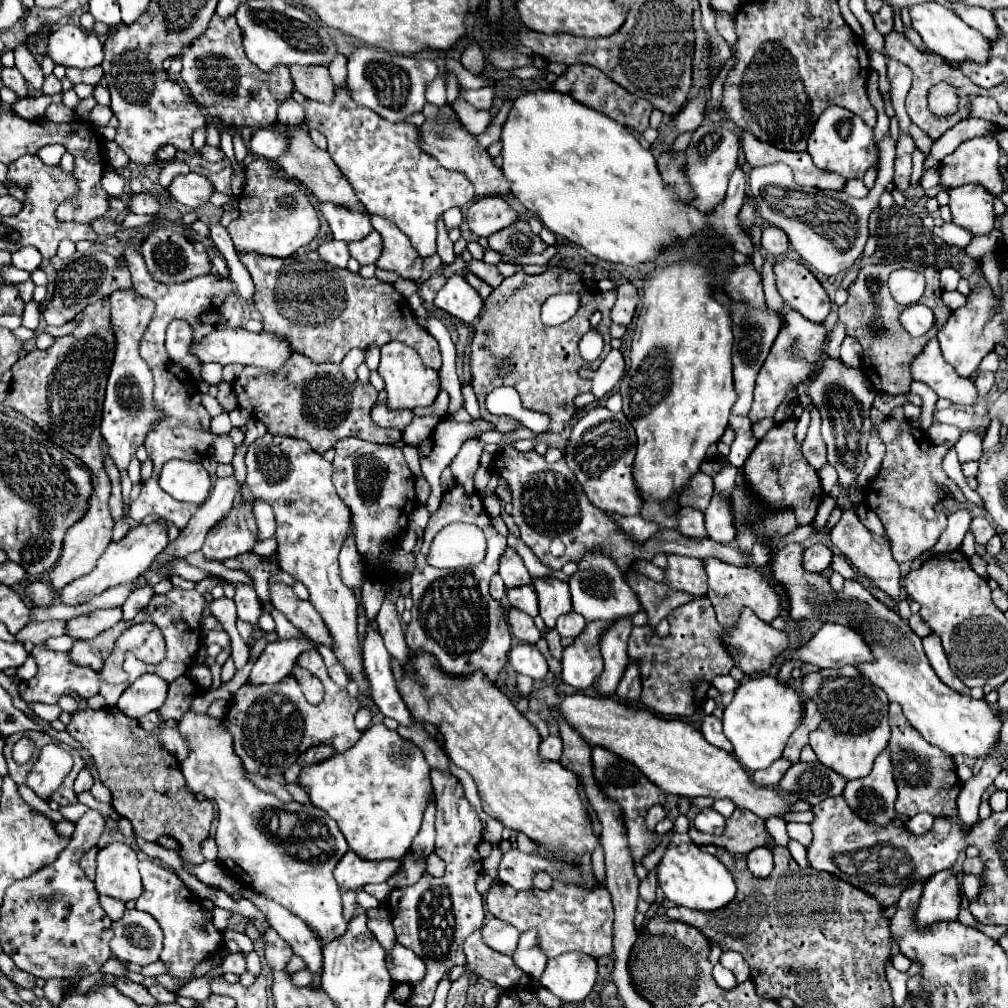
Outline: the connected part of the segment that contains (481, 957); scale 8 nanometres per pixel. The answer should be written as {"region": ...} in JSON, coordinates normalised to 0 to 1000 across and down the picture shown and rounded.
{"region":[[[476,923],[462,931],[460,944],[464,950],[464,960],[472,964],[476,970],[490,974],[492,978],[506,980],[520,968],[520,964],[510,956],[506,948],[494,946],[478,935]]]}

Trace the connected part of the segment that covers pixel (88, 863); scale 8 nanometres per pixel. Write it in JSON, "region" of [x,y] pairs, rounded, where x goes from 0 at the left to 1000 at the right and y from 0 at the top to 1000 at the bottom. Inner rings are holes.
{"region":[[[91,841],[89,845],[85,845],[85,847],[81,849],[79,859],[81,859],[81,863],[85,865],[85,869],[87,869],[89,873],[93,873],[93,865],[95,865],[95,841]]]}

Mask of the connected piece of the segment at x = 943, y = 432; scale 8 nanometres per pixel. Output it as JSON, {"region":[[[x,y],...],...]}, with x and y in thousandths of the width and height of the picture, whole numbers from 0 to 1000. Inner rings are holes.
{"region":[[[925,421],[919,431],[921,431],[921,435],[923,435],[927,440],[937,440],[937,438],[946,440],[946,438],[952,435],[950,425],[938,423],[938,421]]]}

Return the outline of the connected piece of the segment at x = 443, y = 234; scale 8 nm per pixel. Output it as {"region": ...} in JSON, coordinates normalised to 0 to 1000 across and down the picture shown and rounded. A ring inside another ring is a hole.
{"region":[[[438,214],[435,216],[433,226],[435,226],[435,238],[433,238],[433,240],[435,240],[435,254],[438,256],[438,260],[440,260],[440,262],[448,262],[448,260],[452,258],[450,242],[448,242],[448,238],[444,236],[444,226],[440,224]]]}

